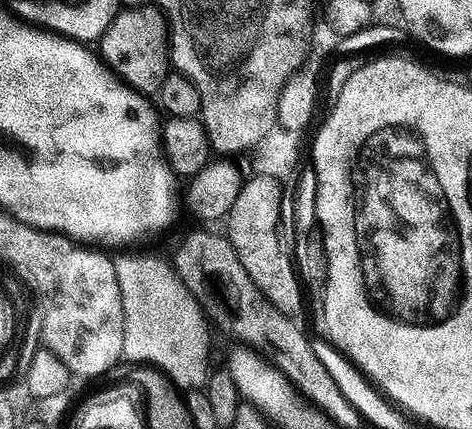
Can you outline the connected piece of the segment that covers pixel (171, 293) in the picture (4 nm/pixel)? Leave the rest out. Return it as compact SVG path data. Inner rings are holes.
M127 254L116 255L114 257L114 261L115 261L115 273L117 274L117 278L119 279L119 285L121 286L121 306L123 307L123 355L124 355L124 357L126 357L126 359L128 361L130 359L136 360L134 362L136 365L150 366L150 367L162 372L163 375L166 376L168 380L171 381L172 385L174 385L174 387L176 389L179 389L179 390L199 390L199 389L202 389L204 387L204 385L206 385L207 378L209 375L209 367L207 368L207 359L209 359L211 356L211 336L209 333L207 333L207 320L205 317L203 317L202 310L204 311L204 309L201 307L200 301L196 300L195 297L192 296L191 293L187 291L187 288L183 284L182 280L177 278L177 273L176 273L174 267L172 267L172 265L170 263L168 263L168 261L166 264L165 261L157 260L155 258L148 259L145 256L123 256L123 255L127 255Z

